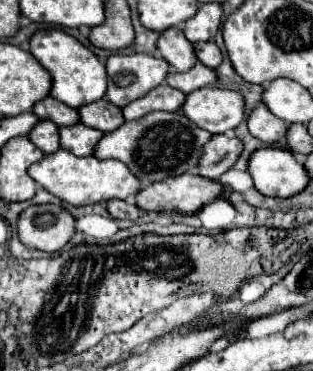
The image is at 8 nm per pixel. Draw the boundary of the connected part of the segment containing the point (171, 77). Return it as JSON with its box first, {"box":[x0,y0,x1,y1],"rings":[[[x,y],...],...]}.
{"box":[167,65,217,95],"rings":[[[195,65],[193,69],[185,71],[185,73],[179,73],[179,71],[173,71],[167,75],[167,83],[179,91],[183,91],[185,95],[195,91],[195,89],[201,89],[201,87],[207,87],[207,85],[215,85],[217,81],[217,73],[213,69],[207,69],[205,65]]]}

